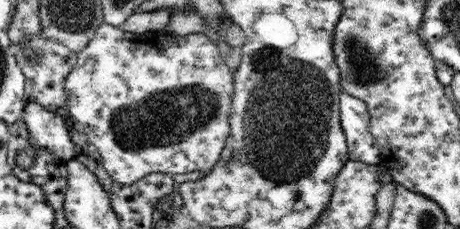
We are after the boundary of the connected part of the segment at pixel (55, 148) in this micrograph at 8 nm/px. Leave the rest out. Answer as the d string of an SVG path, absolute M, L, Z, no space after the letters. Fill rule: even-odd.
M26 102L22 118L27 125L27 146L19 150L16 163L28 169L41 150L69 161L76 155L76 143L66 129L63 113L49 112L41 104Z

